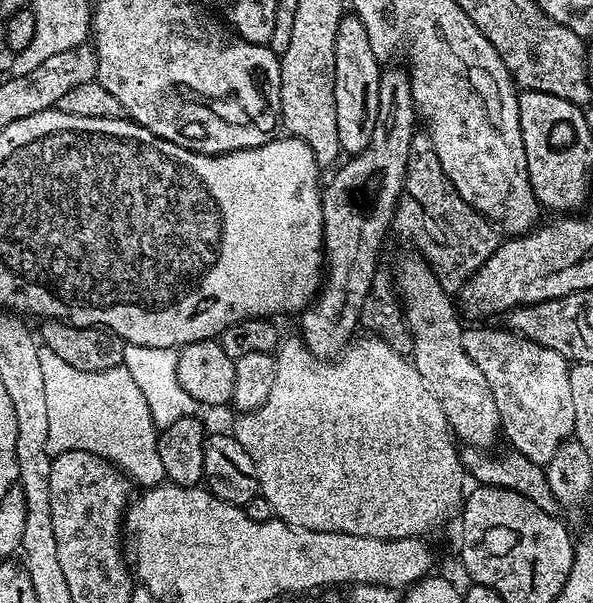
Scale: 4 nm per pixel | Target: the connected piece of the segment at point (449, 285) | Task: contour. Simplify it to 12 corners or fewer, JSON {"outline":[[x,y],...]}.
{"outline":[[429,134],[408,151],[402,217],[442,248],[434,273],[457,294],[497,251],[488,217],[466,219]]}

